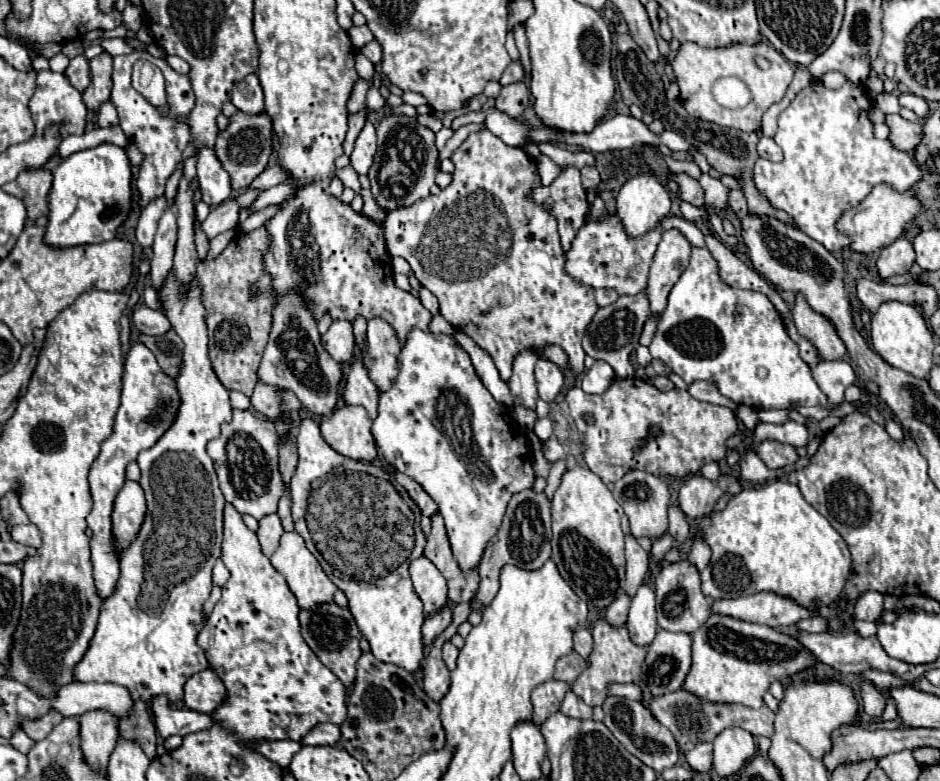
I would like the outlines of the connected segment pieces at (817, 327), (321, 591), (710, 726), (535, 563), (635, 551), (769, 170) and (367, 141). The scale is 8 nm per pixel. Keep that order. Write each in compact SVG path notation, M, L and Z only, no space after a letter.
M801 293L797 295L797 301L791 309L791 317L793 317L799 333L803 337L811 339L811 343L815 343L815 347L819 349L823 359L833 361L833 359L843 359L847 355L845 343L837 335L835 325L825 315L813 311Z
M285 531L281 535L279 547L275 549L275 553L271 555L271 563L273 567L287 579L289 589L293 591L293 595L297 597L299 607L317 607L319 603L331 603L333 601L333 593L337 591L337 587L331 583L331 579L325 575L325 571L321 569L319 561L315 559L315 555L305 547L303 537L297 531Z
M679 689L671 695L663 695L663 697L653 697L651 703L647 705L649 711L655 715L655 719L659 723L663 723L675 737L679 749L683 753L687 753L697 741L713 741L715 735L727 727L743 727L745 731L749 731L751 735L765 735L771 737L773 735L773 719L775 713L767 707L761 705L759 709L749 709L743 705L717 705L717 703L699 703L699 699L695 699L693 695L687 695L687 691Z
M533 489L519 491L511 497L503 517L503 525L499 527L497 535L485 547L485 553L479 563L481 583L471 607L481 609L487 603L491 603L491 599L495 597L495 591L499 591L499 571L503 565L513 563L521 569L535 571L549 557L551 557L551 503L545 497L545 493L535 493Z
M625 535L625 557L627 557L627 595L635 595L649 571L649 553L645 553L633 535Z
M811 81L779 115L779 129L773 139L783 149L783 161L773 163L767 159L757 159L753 169L755 185L771 201L771 205L787 211L795 219L795 227L819 241L831 253L843 251L851 245L851 239L841 237L841 231L837 229L841 213L857 207L879 183L891 183L897 191L905 191L911 189L923 175L911 153L897 149L889 139L881 141L873 135L873 123L869 119L869 109L873 107L871 101L873 99L867 89L851 81L845 81L841 89L827 89L821 81Z
M371 121L365 123L363 131L359 133L357 141L355 141L355 149L351 153L351 165L357 173L367 173L373 157L375 157L375 149L377 149L377 135L375 135L375 127Z

